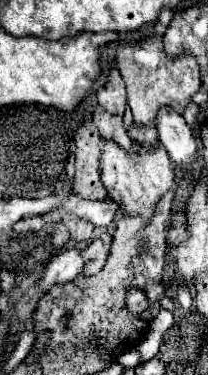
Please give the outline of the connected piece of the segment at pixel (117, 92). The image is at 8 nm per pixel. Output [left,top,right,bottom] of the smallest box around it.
[98,68,126,114]

